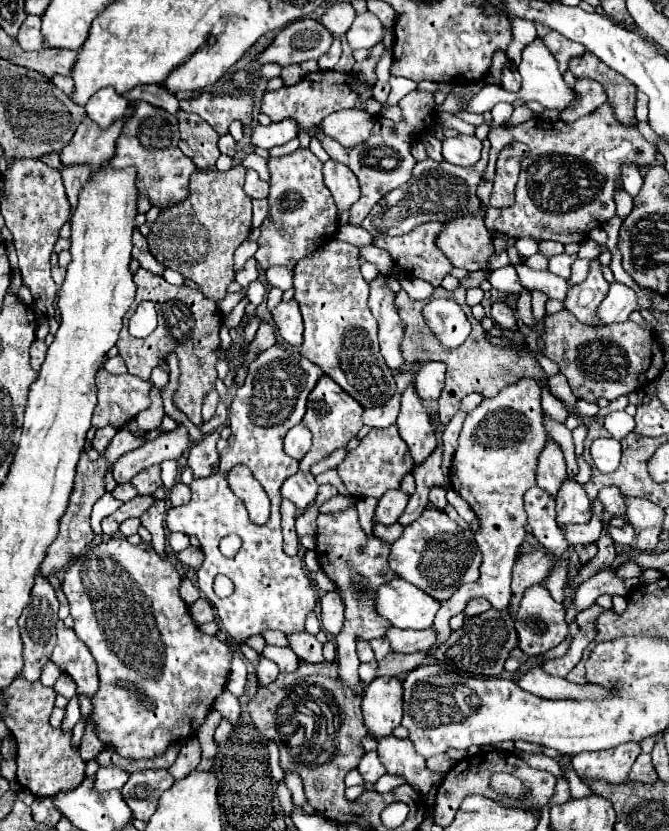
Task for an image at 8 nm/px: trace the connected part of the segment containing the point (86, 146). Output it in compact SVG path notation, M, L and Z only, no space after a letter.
M85 119L75 137L61 151L61 165L91 165L91 169L101 169L115 155L115 141L121 133L125 119L113 123L107 129L101 129L91 119Z

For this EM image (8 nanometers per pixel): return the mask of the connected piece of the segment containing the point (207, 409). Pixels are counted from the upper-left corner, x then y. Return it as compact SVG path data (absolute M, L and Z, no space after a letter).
M211 391L211 395L207 395L207 399L203 401L203 419L209 421L215 415L215 407L219 403L219 395L217 391Z

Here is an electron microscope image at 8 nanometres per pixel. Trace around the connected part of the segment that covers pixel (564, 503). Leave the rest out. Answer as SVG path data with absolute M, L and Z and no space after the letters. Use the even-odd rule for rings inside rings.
M567 477L557 493L557 523L565 525L565 523L587 523L587 521L591 521L591 499L587 497L583 483L577 483L575 477Z

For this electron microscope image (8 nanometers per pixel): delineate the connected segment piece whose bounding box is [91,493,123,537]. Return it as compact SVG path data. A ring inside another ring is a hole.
M105 493L105 495L103 495L103 497L93 505L93 513L91 513L91 527L93 527L93 531L95 531L95 535L97 535L97 537L103 537L101 521L103 521L107 515L115 513L121 505L123 505L123 503L121 503L121 501L117 501L117 499L113 499L113 497L111 497L111 493Z

